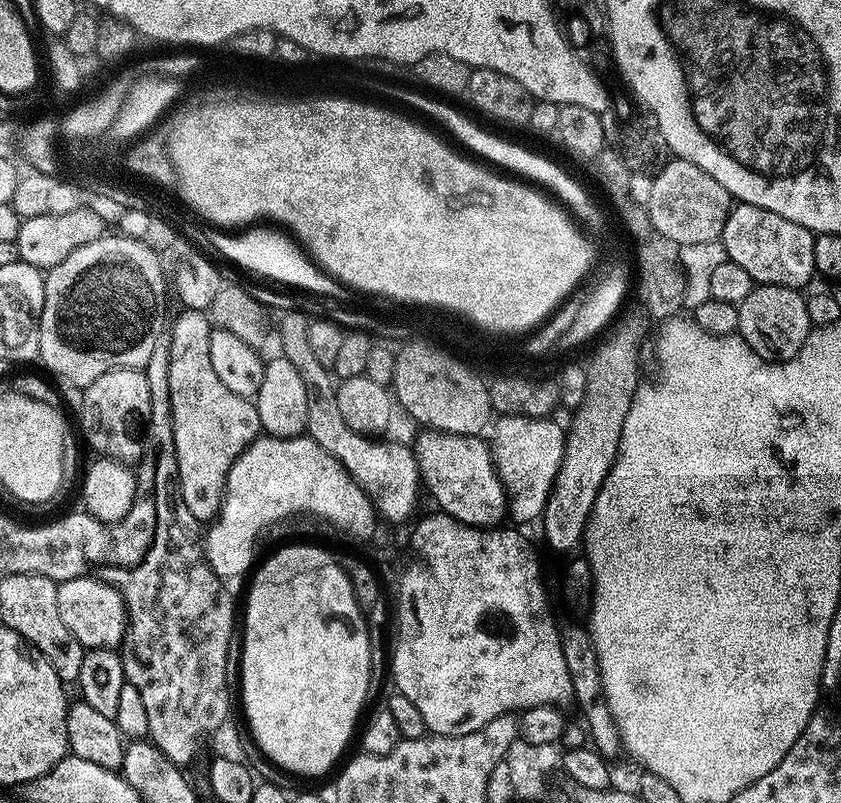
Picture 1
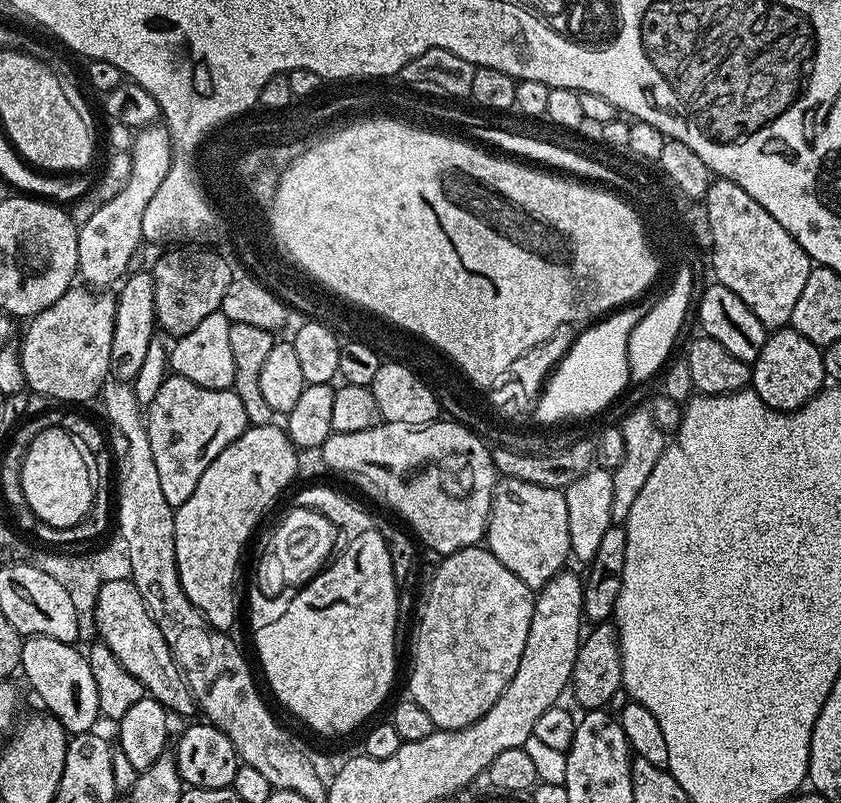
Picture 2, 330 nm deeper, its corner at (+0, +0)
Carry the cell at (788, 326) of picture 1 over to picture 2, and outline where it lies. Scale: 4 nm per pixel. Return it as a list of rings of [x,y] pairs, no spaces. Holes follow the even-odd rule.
[[[785,326],[773,331],[751,365],[751,391],[756,392],[758,398],[762,398],[762,402],[774,410],[794,412],[825,387],[823,358],[821,345],[810,342],[792,327]]]

